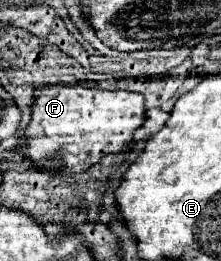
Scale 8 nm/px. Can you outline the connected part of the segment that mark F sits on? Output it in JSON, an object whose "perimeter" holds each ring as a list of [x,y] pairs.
{"perimeter":[[[46,85],[36,87],[34,103],[32,103],[32,119],[26,127],[26,159],[32,161],[34,169],[74,175],[90,169],[108,153],[118,153],[124,145],[132,143],[134,131],[144,123],[144,97],[140,93],[130,91],[102,91],[102,89],[86,89],[80,85]]]}

